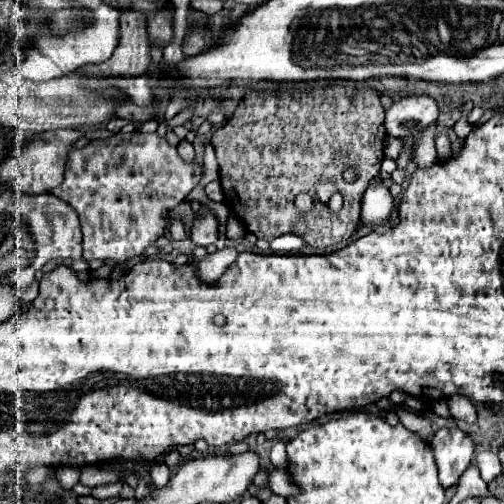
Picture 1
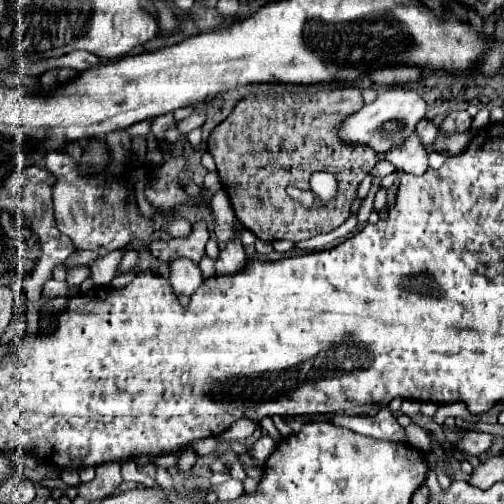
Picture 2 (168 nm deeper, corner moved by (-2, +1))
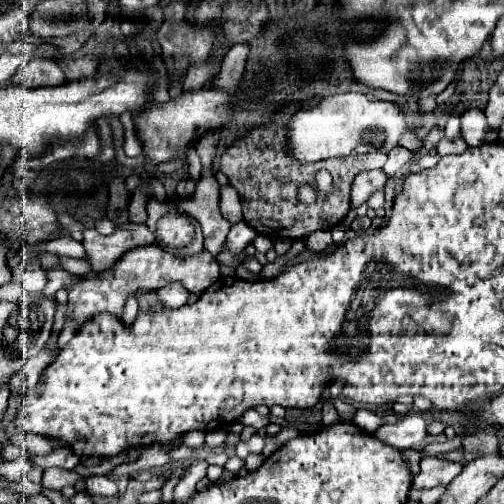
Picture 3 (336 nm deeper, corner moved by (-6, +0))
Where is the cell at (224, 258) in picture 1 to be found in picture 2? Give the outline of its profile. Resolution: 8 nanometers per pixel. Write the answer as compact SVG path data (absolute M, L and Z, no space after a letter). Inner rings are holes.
M178 258L170 264L170 284L176 296L192 296L192 292L204 282L204 274L196 262Z

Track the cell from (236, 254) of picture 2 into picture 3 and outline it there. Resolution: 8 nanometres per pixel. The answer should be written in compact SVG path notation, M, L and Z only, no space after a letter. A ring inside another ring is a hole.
M240 221L240 223L232 225L232 229L230 229L228 237L226 237L226 245L234 255L238 255L238 253L242 253L246 249L246 245L250 245L254 241L256 235L258 235L256 229L250 229L248 223Z

